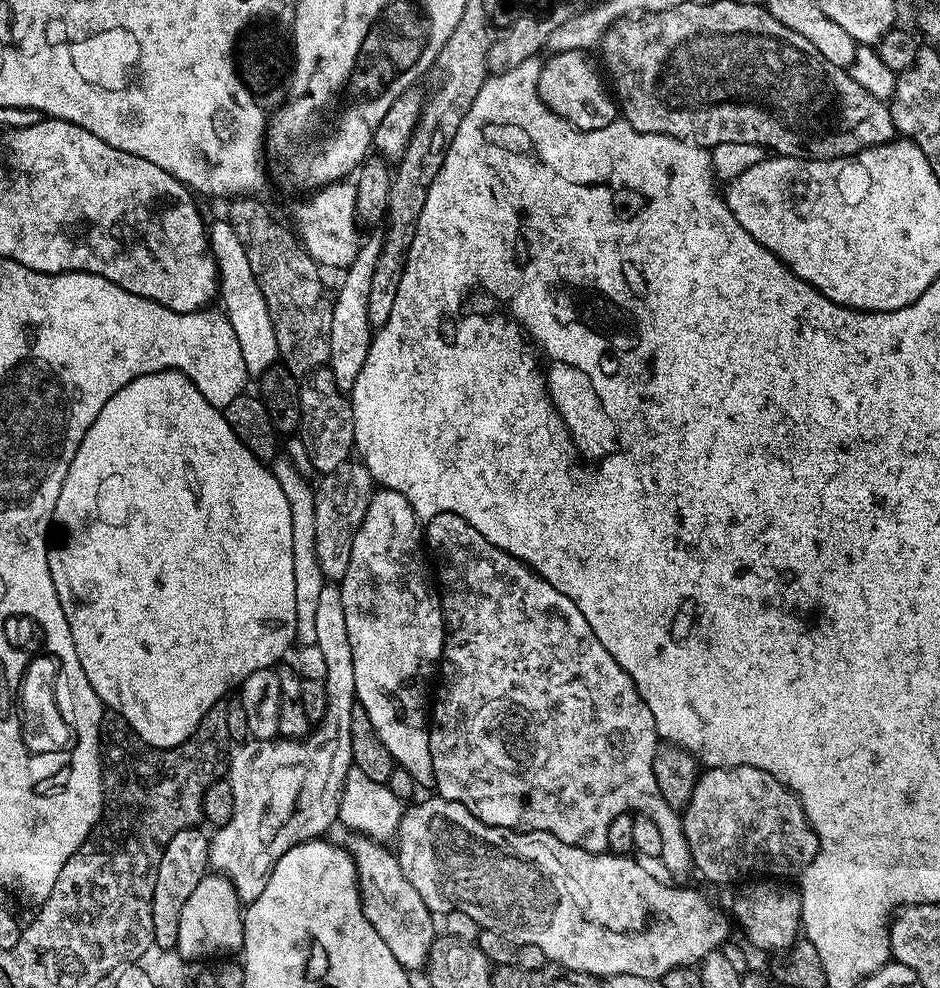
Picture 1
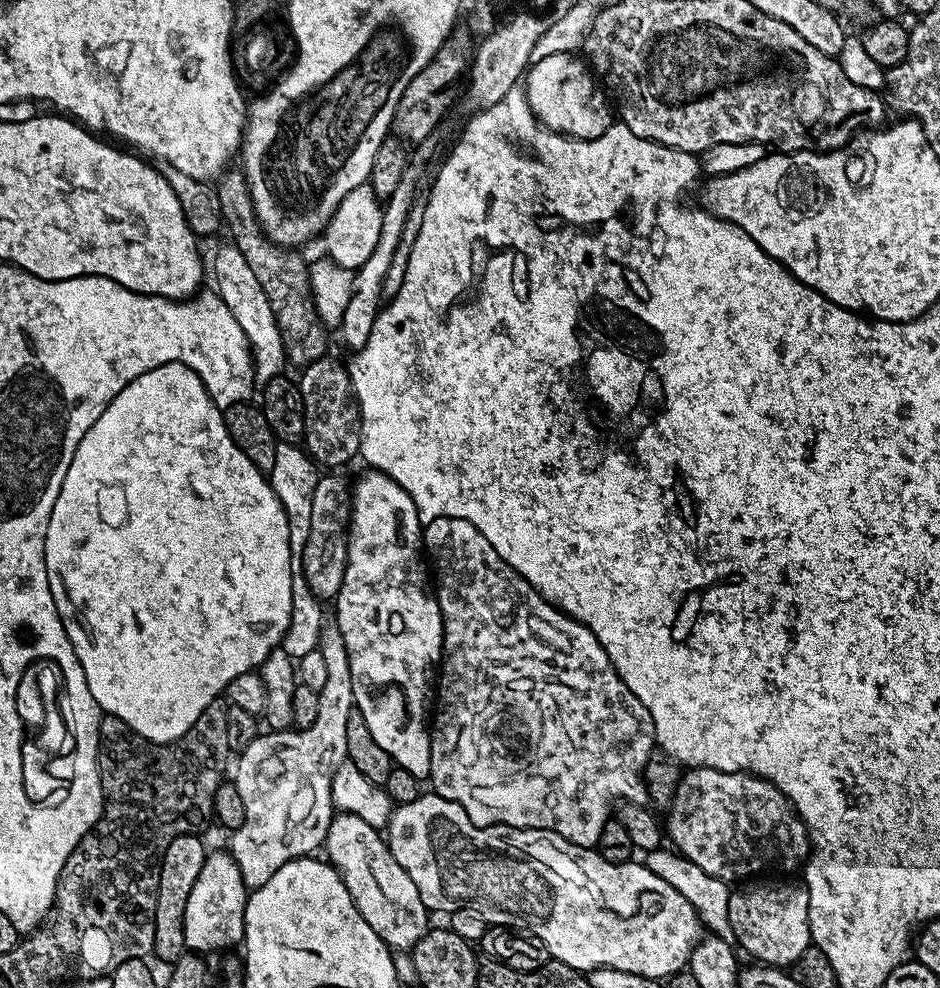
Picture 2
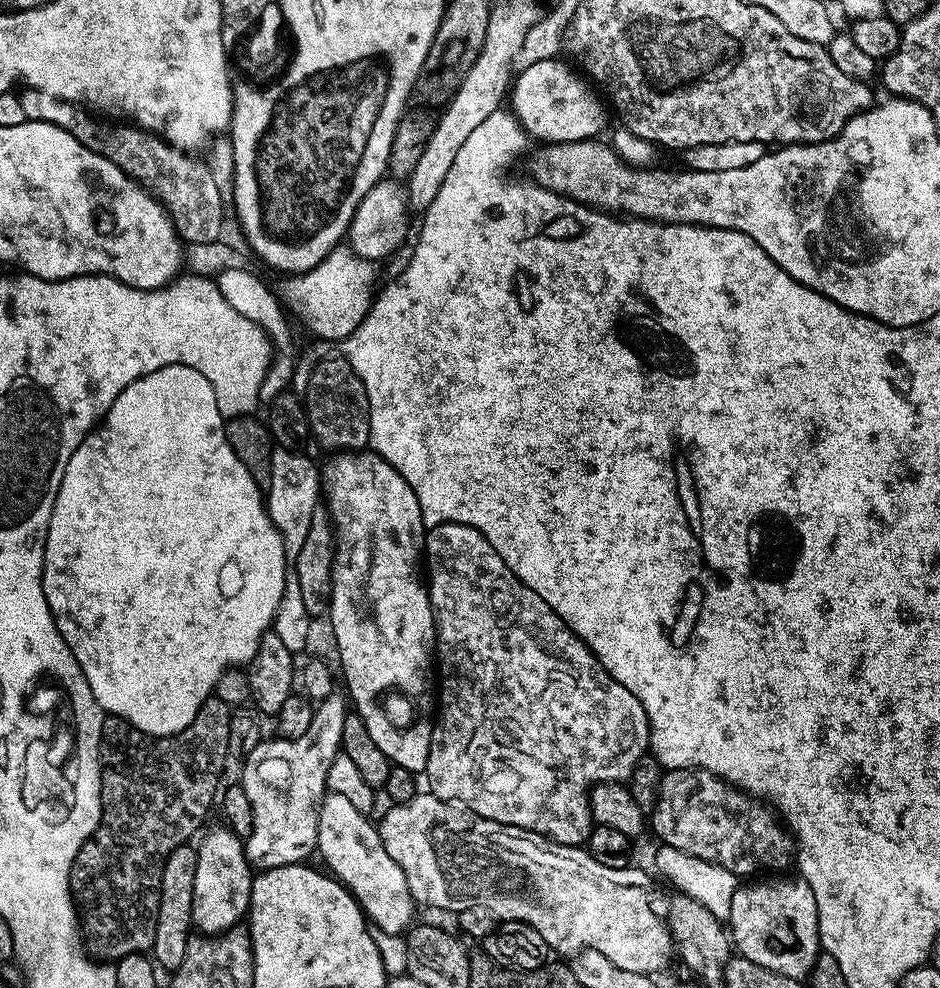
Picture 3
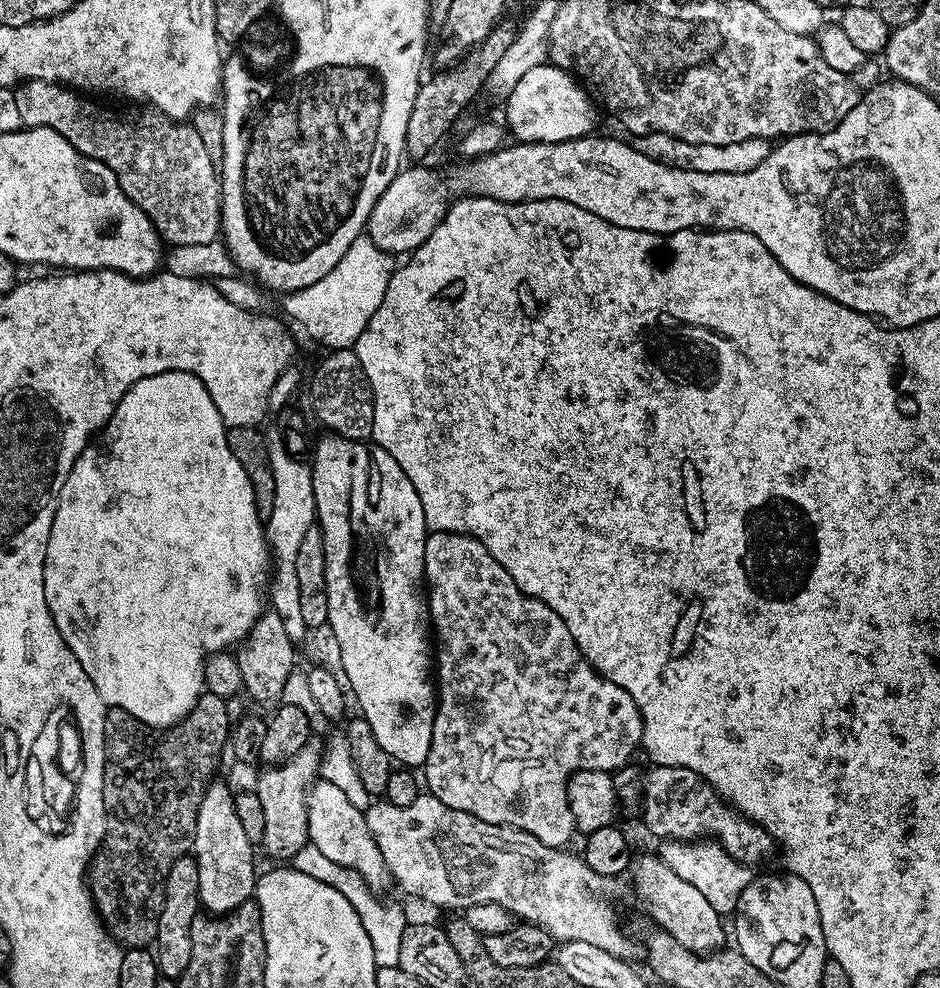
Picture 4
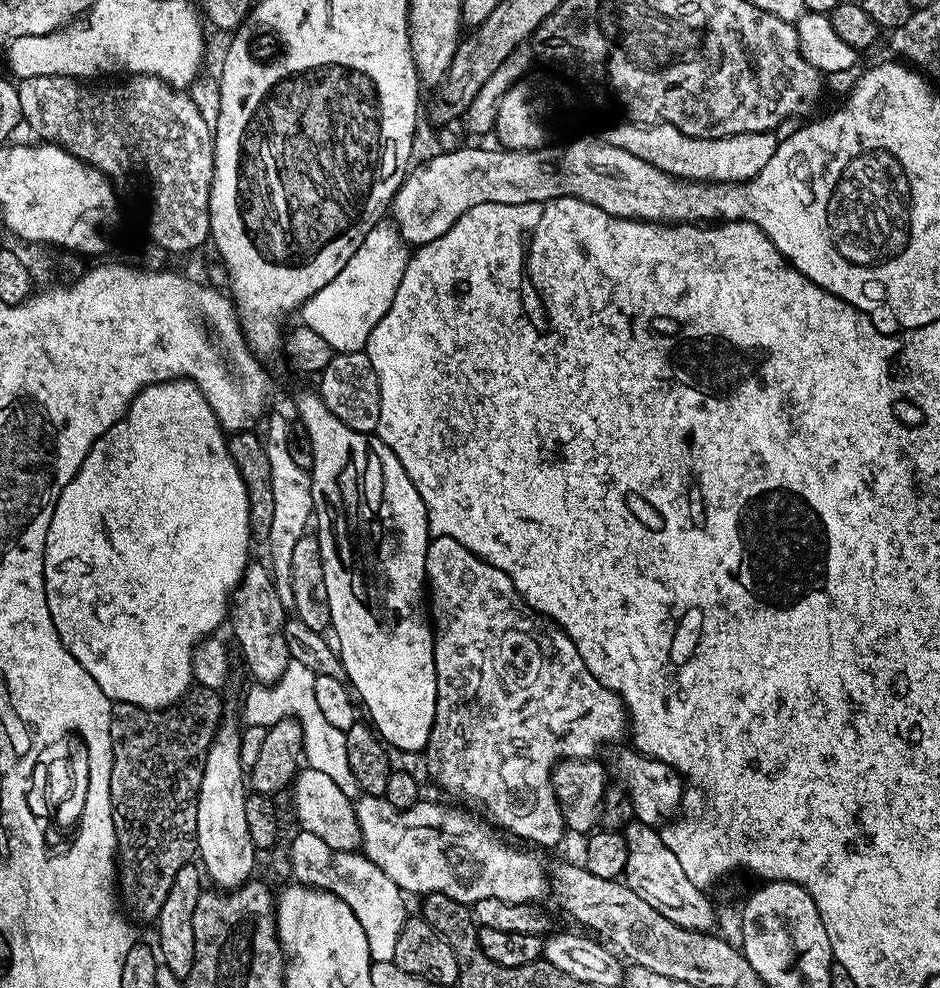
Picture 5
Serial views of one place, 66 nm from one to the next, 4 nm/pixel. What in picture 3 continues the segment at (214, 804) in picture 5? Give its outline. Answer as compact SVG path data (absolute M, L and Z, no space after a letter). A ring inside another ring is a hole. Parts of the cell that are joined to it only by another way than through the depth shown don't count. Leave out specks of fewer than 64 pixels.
M219 827L196 848L198 870L194 870L192 927L205 936L218 936L237 927L247 917L252 902L254 869L244 853L244 840L227 827Z

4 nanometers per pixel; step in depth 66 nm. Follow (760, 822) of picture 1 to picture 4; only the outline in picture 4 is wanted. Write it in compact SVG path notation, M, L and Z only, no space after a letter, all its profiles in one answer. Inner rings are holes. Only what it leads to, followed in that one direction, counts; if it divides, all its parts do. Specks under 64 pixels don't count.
M665 764L649 769L644 772L642 821L661 841L704 842L711 838L741 866L760 864L772 848L774 852L772 835L725 802L694 770Z

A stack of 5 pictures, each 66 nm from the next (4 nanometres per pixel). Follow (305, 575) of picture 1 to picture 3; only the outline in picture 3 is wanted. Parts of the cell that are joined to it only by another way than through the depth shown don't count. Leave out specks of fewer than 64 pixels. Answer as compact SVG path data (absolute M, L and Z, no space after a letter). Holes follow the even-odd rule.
M276 446L272 450L272 469L270 470L270 486L266 489L266 507L268 516L276 524L276 529L282 534L284 553L286 554L286 582L280 608L276 611L274 630L278 634L286 650L294 654L308 644L312 636L314 618L302 603L302 594L298 587L298 550L302 550L302 542L306 542L306 533L310 531L310 518L322 500L322 472L310 457L303 451L292 452Z

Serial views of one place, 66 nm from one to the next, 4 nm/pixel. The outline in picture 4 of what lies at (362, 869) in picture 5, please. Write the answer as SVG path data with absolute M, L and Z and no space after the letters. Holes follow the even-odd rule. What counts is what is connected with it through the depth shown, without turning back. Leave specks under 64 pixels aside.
M306 843L298 854L293 856L293 868L315 878L320 882L333 886L350 904L362 921L362 926L366 929L366 934L370 937L371 946L374 951L374 960L377 968L397 968L399 967L398 957L401 949L401 938L408 925L403 910L394 904L384 904L376 896L377 893L369 887L366 881L357 871L350 870L349 867L341 866L338 862L333 862L318 850L317 846Z

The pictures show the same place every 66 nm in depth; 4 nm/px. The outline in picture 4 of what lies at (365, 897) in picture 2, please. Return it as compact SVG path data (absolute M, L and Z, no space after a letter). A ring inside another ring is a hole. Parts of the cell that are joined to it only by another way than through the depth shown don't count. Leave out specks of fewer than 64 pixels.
M317 779L307 796L307 826L309 843L317 846L323 855L341 866L357 871L373 890L381 890L390 884L388 867L382 852L374 841L366 823L365 811L351 805L346 794L330 782Z

